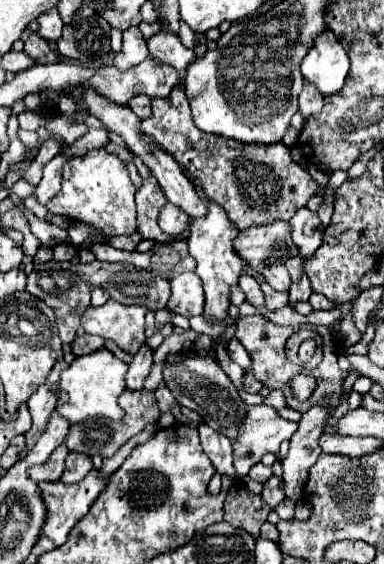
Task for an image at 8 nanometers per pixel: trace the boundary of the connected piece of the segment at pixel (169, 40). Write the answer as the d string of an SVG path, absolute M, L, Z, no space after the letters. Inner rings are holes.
M163 29L147 41L147 47L149 47L151 57L159 59L161 63L167 63L167 65L175 67L177 75L185 75L189 63L195 61L195 53L191 49L187 49L179 41L177 35L165 33Z

